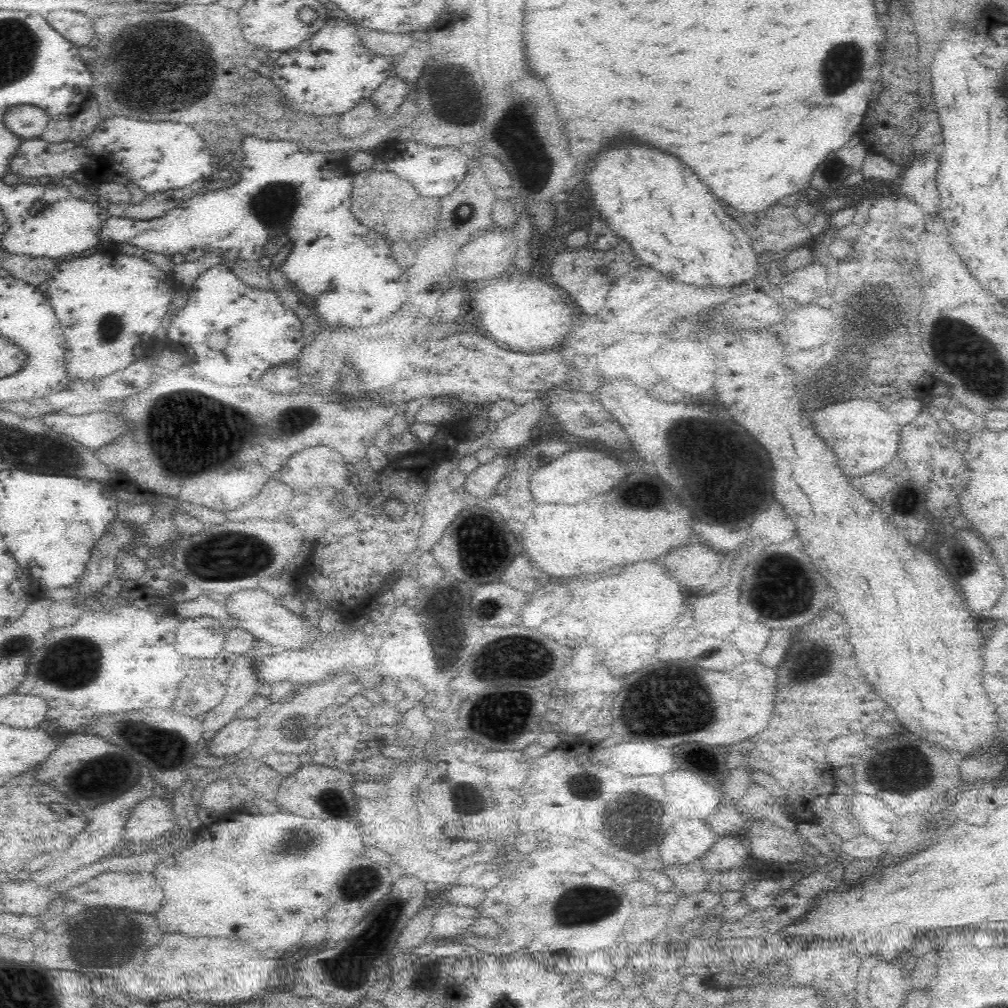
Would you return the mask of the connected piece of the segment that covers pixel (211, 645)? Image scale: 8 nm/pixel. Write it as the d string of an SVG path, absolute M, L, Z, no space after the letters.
M211 616L186 618L176 636L176 650L192 658L210 658L223 654L227 625Z

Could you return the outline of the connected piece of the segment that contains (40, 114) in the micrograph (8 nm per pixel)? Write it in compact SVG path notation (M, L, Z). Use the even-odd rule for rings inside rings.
M15 105L4 112L6 128L24 141L40 137L50 121L46 111L32 105Z

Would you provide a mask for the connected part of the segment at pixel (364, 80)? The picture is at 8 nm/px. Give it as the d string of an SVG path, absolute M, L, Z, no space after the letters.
M333 12L324 26L308 40L279 55L265 59L268 64L271 81L278 86L284 103L293 110L313 113L316 116L341 115L355 106L371 100L372 93L394 74L395 58L388 55L372 53L359 34L360 26L349 19Z

